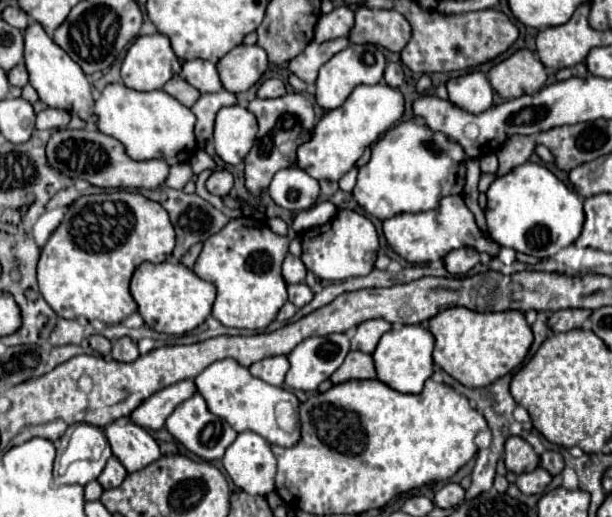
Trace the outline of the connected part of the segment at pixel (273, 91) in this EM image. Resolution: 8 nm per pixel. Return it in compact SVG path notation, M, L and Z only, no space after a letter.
M266 79L260 87L258 87L258 97L260 99L272 99L272 97L282 97L286 93L286 87L280 79Z

